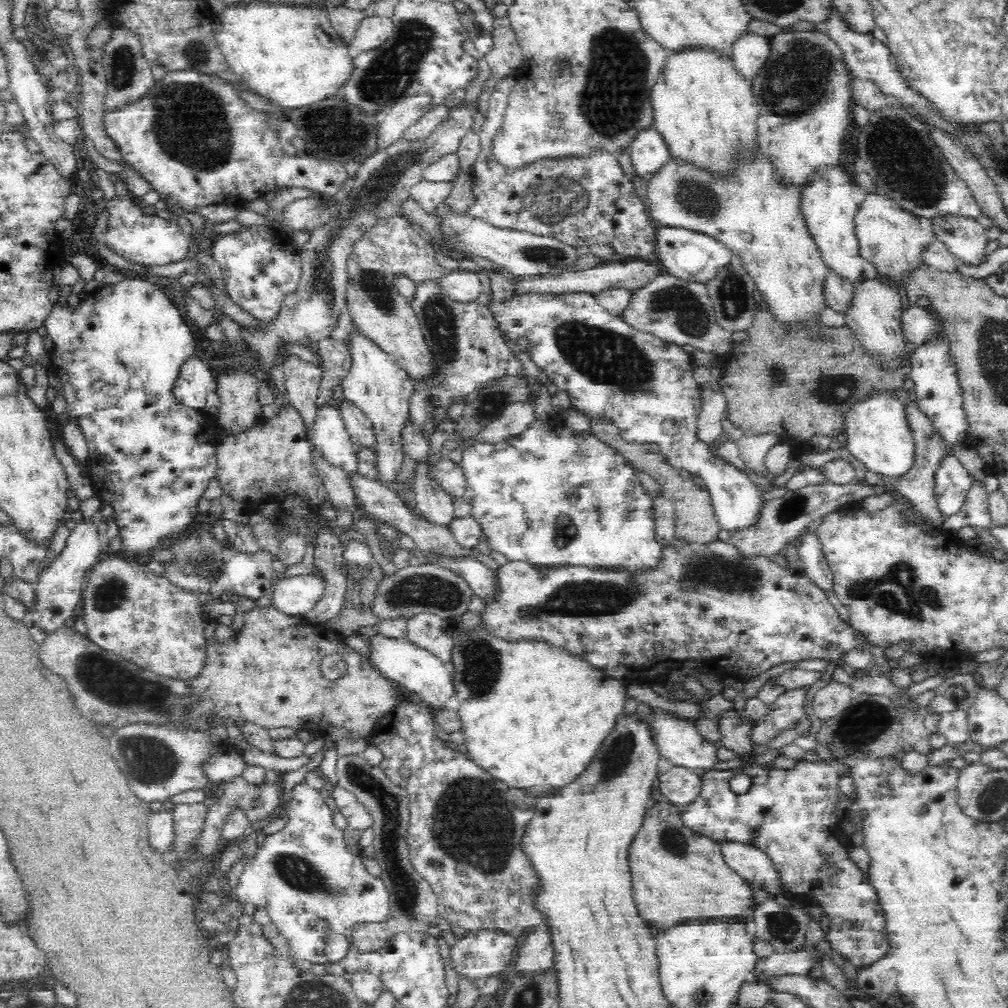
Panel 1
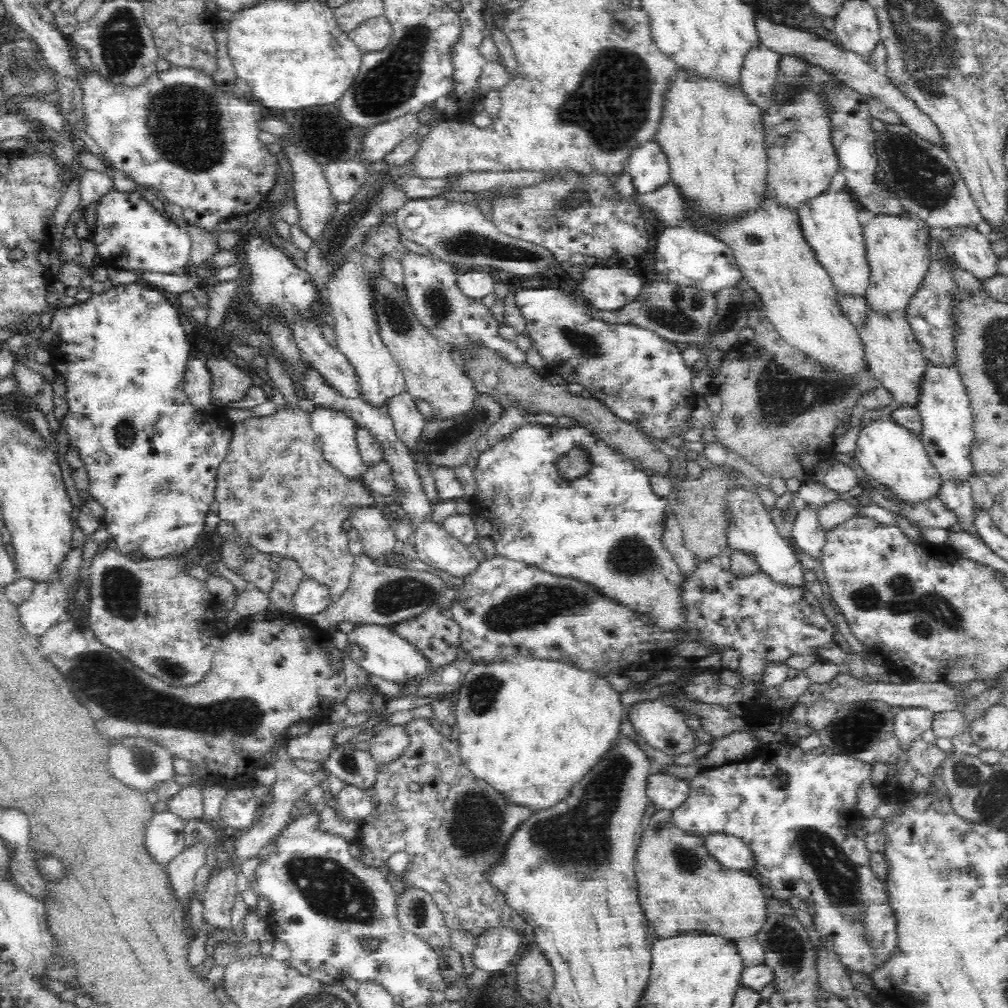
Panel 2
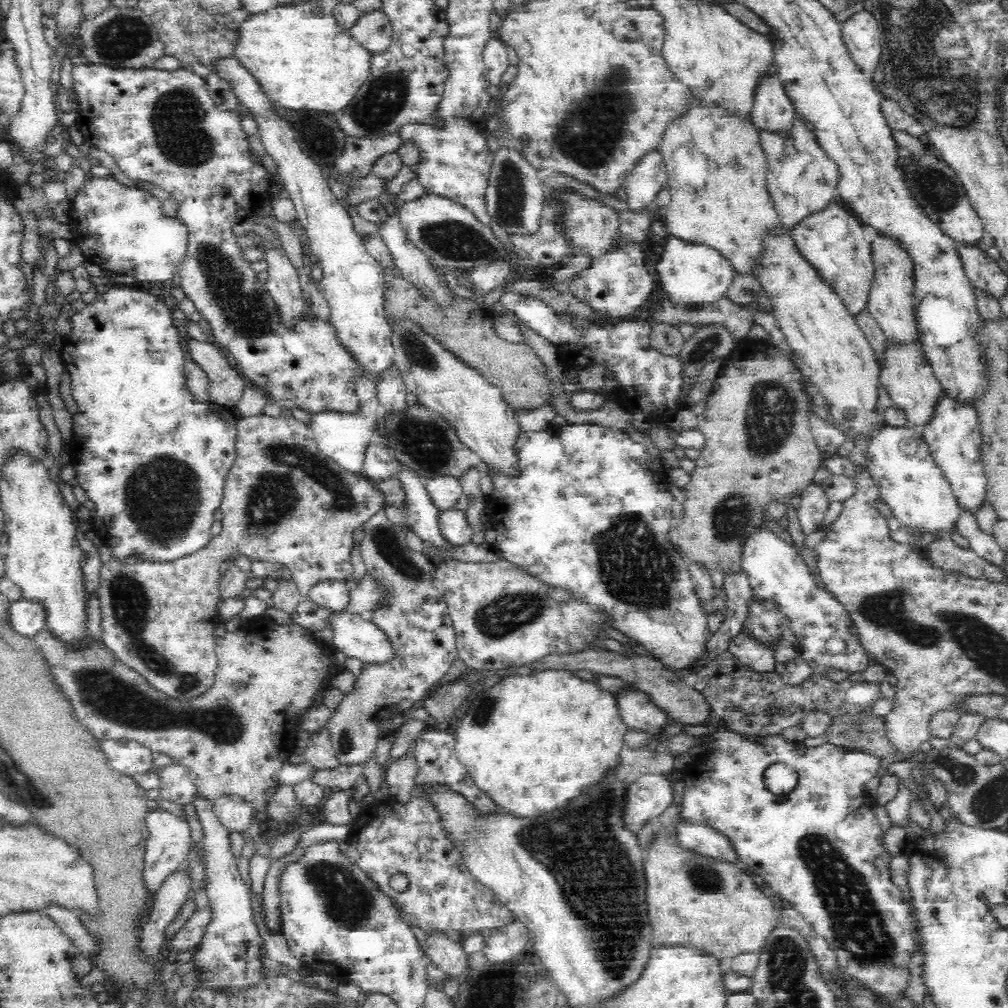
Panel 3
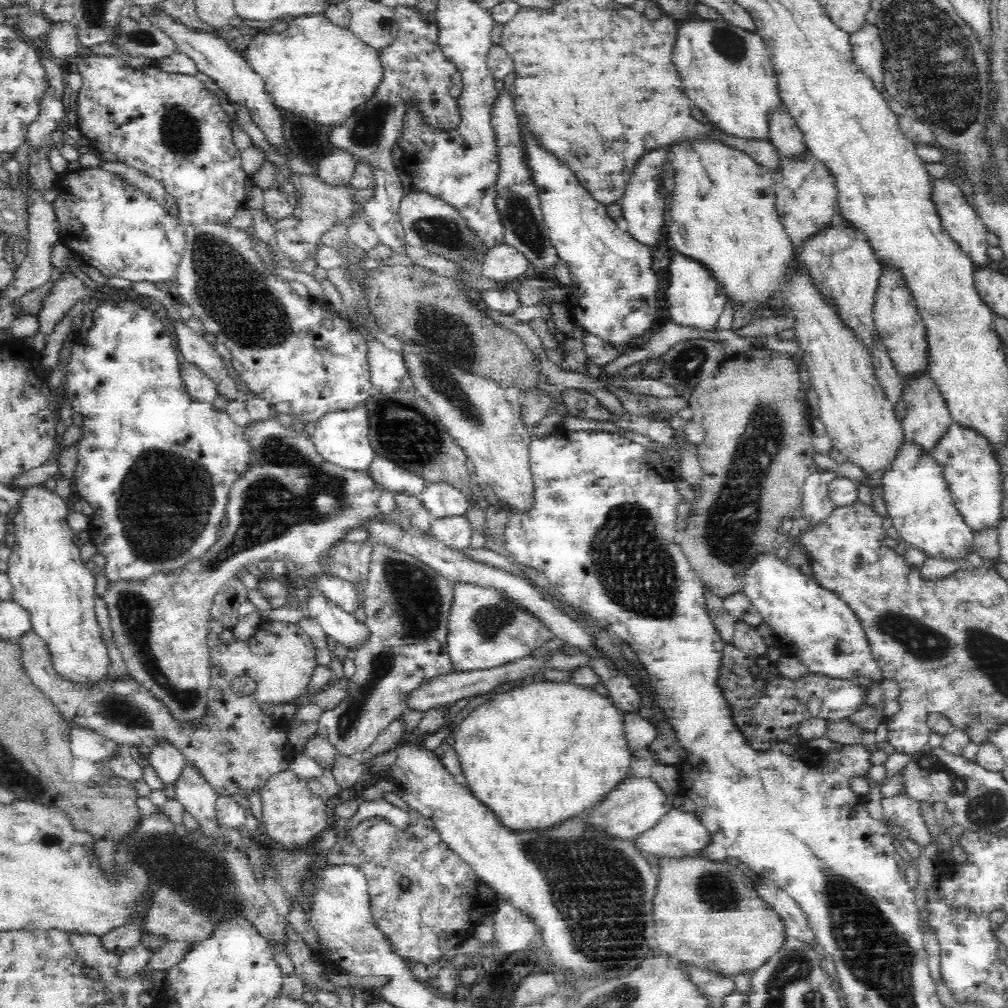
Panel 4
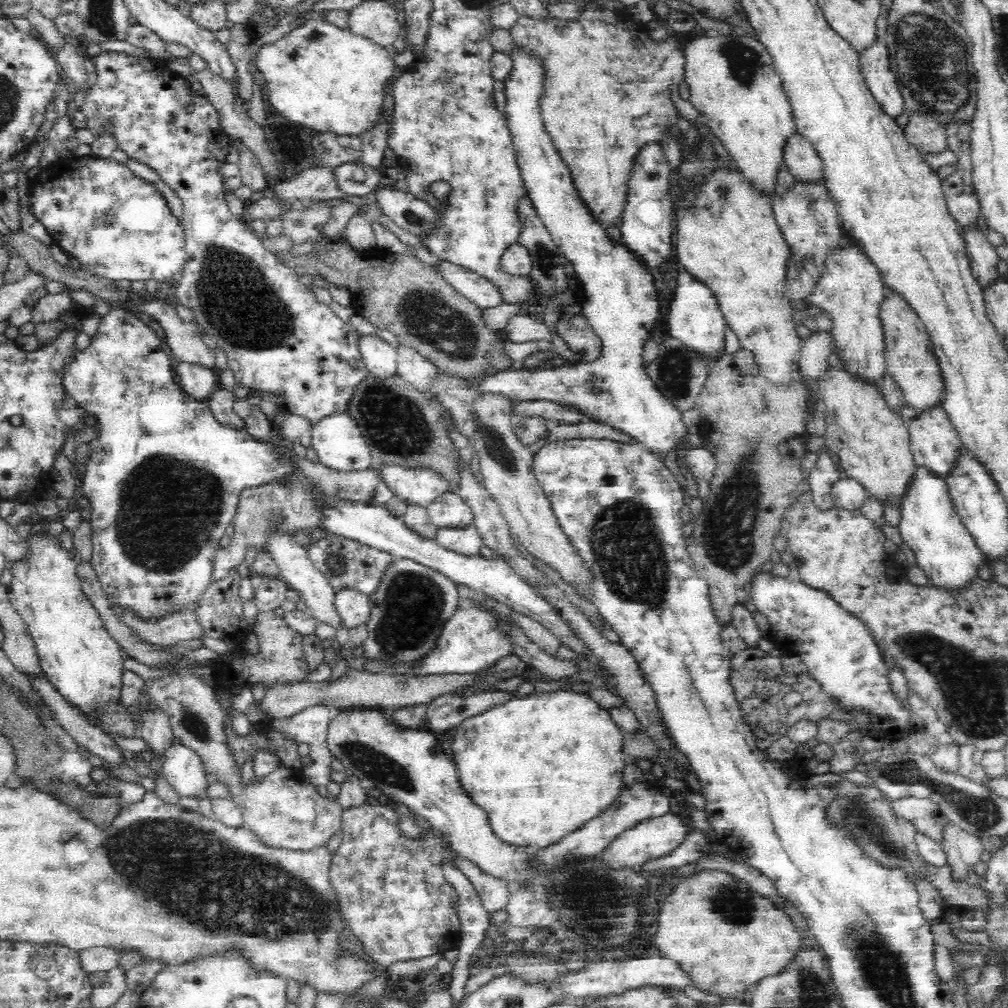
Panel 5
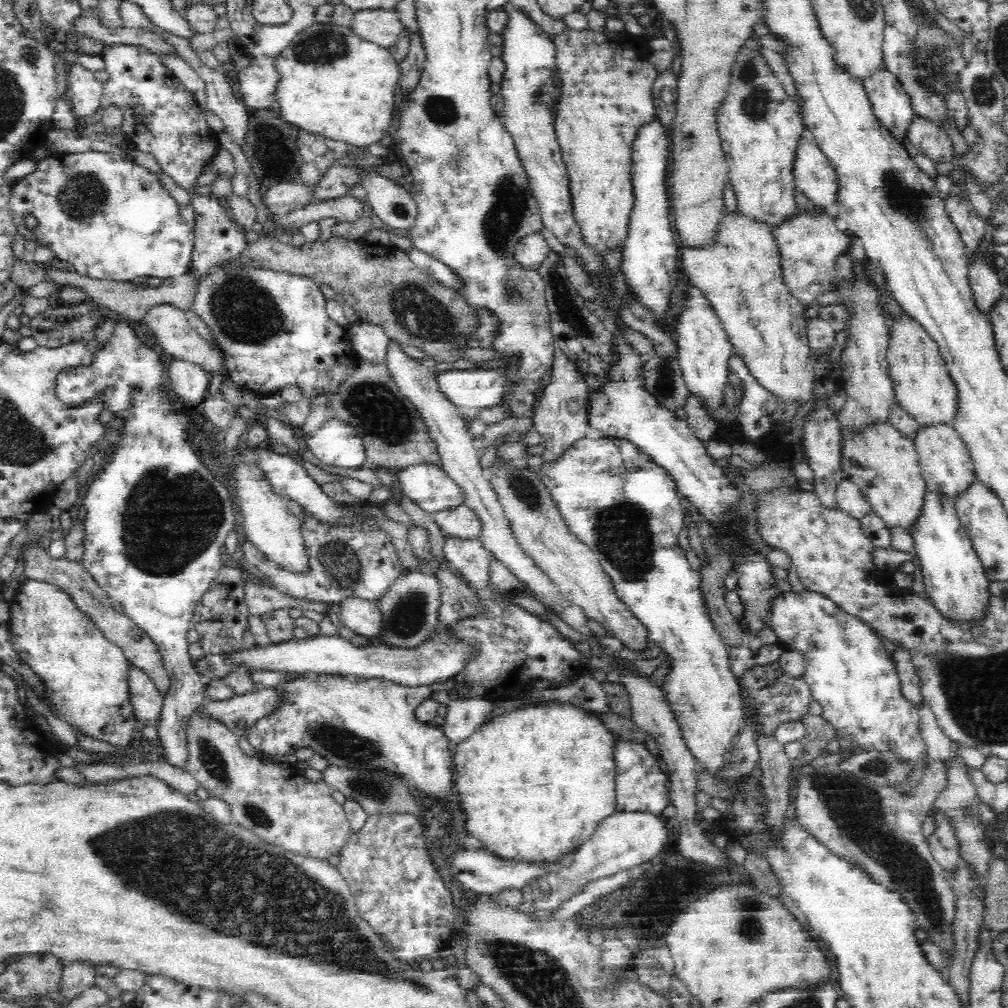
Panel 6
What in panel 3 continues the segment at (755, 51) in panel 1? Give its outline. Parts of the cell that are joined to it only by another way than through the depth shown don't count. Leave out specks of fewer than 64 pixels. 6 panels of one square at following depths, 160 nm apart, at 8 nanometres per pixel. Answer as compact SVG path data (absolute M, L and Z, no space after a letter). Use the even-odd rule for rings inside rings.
M776 71L762 75L753 88L753 103L749 112L751 121L762 131L787 133L796 111Z

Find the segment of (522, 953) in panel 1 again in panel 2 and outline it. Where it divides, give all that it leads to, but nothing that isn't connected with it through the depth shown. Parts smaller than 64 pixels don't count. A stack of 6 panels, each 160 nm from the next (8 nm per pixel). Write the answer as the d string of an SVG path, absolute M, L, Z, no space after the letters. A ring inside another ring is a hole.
M535 944L521 955L516 967L516 982L520 994L532 1003L548 999L554 984L553 970L548 959Z

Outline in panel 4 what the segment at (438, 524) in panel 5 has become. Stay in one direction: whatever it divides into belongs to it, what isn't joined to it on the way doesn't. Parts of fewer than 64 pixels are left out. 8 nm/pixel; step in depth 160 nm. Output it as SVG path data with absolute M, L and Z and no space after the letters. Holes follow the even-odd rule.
M424 483L418 497L432 518L464 515L467 510L466 495L455 486L452 486L452 483Z

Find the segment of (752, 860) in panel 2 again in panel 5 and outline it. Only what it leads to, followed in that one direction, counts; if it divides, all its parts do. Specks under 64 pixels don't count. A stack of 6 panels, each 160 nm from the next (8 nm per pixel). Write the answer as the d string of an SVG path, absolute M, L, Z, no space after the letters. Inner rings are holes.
M666 813L658 818L648 818L648 820L640 822L638 826L634 826L632 830L620 834L602 852L602 855L604 855L606 861L610 861L612 867L641 867L646 862L660 860L672 854L686 840L688 834L690 834L690 826L682 820L682 816L675 813Z

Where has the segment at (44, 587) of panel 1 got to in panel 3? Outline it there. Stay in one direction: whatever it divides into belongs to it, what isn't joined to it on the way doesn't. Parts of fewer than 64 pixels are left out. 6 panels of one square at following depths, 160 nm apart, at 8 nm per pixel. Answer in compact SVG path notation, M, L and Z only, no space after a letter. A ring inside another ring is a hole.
M20 598L10 606L12 629L25 637L33 637L47 627L48 611L44 603Z

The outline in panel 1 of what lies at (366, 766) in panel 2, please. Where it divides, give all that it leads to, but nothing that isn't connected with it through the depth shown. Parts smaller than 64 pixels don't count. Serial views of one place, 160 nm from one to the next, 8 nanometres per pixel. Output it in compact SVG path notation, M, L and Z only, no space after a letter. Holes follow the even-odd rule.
M361 754L340 756L335 771L337 784L354 794L372 819L374 860L382 869L380 878L389 893L390 904L389 916L380 924L382 938L388 940L397 933L410 929L427 932L430 926L436 926L436 919L439 918L438 904L429 883L416 873L410 860L411 850L407 843L410 797L407 791L392 783L379 766L371 765Z

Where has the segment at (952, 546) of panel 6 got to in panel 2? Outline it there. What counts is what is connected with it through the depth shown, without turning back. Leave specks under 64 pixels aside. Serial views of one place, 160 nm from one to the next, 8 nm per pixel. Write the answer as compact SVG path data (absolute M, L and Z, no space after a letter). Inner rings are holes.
M890 417L874 418L860 428L852 457L876 483L888 487L908 503L937 496L942 478L932 466L921 438Z

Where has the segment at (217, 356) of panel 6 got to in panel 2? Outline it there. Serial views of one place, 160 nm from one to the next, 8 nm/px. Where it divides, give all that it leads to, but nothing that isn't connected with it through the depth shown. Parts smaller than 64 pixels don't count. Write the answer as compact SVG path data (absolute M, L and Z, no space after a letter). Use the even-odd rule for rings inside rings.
M210 355L206 359L212 377L213 401L217 404L229 405L240 402L254 386L254 381L246 371L236 367L223 356Z

